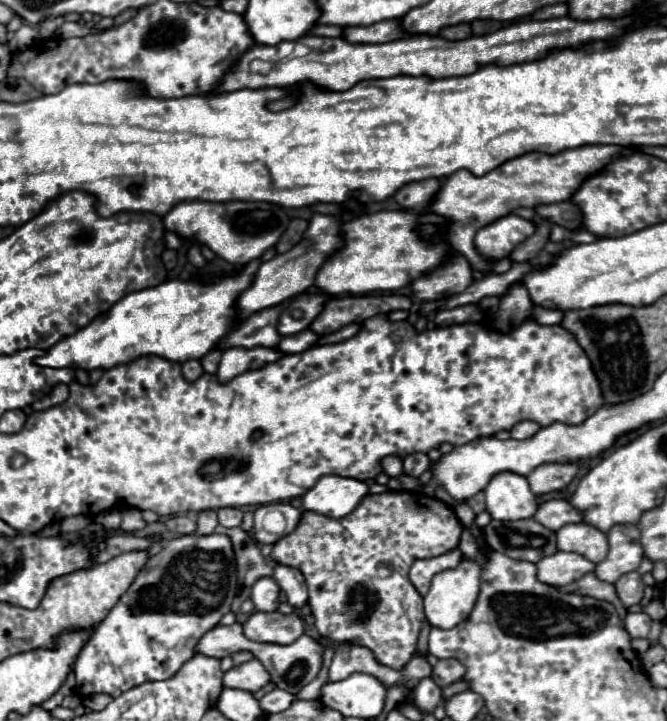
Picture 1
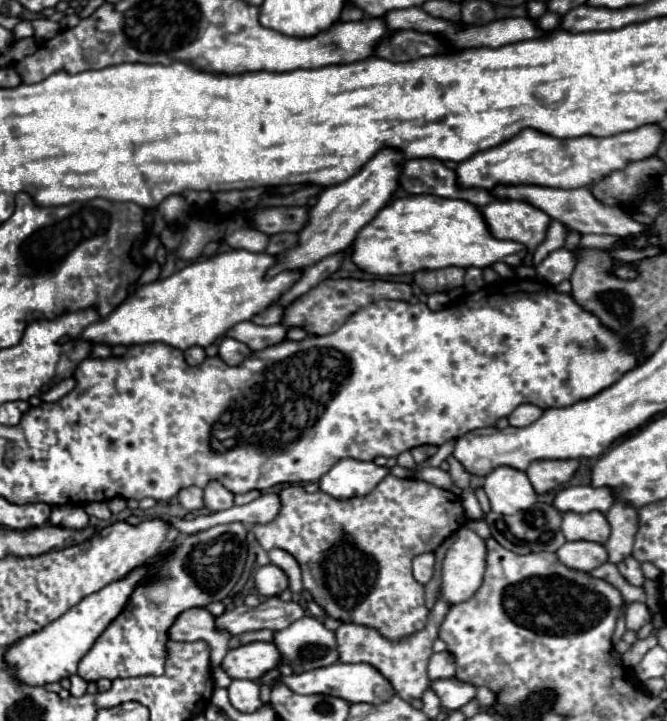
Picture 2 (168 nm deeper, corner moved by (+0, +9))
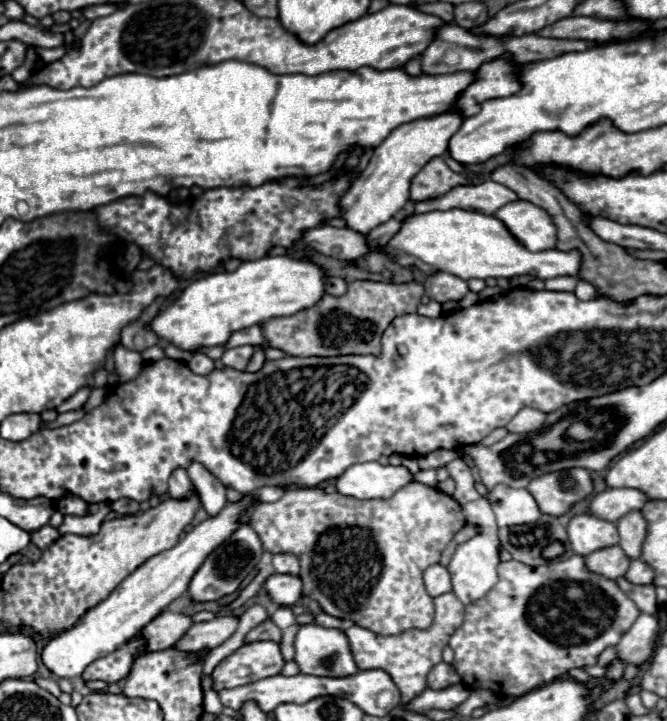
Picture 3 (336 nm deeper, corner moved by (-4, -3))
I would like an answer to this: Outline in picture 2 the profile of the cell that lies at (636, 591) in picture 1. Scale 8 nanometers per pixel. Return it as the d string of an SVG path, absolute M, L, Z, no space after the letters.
M628 556L624 558L620 564L618 564L618 570L620 574L634 586L642 586L644 584L644 574L642 574L642 564L634 558L634 556Z

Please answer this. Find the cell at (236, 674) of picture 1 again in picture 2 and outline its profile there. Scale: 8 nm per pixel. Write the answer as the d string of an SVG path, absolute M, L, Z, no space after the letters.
M250 642L228 650L222 660L222 668L232 678L258 680L264 672L274 668L280 660L280 652L274 642Z

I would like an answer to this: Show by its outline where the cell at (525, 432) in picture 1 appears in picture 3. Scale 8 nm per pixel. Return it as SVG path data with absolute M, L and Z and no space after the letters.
M522 408L506 426L508 432L514 434L532 434L538 432L546 422L546 414L536 410L536 408Z

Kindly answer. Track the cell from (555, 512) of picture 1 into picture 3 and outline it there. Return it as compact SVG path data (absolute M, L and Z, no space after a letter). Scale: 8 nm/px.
M608 488L596 494L588 506L588 512L596 518L616 522L620 516L640 510L646 504L646 494L634 488Z

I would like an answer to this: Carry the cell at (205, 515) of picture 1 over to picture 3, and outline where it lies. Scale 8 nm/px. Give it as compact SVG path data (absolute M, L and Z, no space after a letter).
M178 468L172 472L170 482L168 482L168 494L176 500L188 500L194 494L194 486L192 486L186 470Z

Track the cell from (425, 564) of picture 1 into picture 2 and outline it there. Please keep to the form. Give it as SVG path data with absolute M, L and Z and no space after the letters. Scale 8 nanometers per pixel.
M428 552L428 554L420 554L414 558L414 578L420 582L420 584L426 584L432 574L434 574L434 554Z

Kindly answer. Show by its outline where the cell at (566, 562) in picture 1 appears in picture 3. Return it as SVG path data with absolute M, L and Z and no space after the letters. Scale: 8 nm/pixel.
M610 546L610 548L602 548L602 550L588 554L584 558L584 564L590 572L596 572L610 580L616 580L618 576L626 574L630 560L624 556L620 546Z

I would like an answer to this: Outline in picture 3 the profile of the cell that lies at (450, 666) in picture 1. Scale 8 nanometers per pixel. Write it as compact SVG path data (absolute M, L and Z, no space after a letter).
M446 662L436 664L436 666L428 672L428 686L434 688L434 690L448 688L448 686L458 684L458 682L460 682L460 676L458 676L456 670L452 668L452 664L446 664Z

